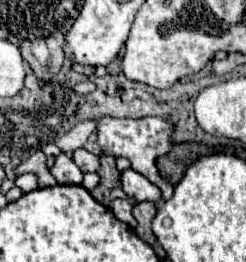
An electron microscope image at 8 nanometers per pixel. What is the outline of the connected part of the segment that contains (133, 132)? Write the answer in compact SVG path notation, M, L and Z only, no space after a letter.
M102 117L96 123L96 135L98 135L98 145L104 155L112 157L126 157L132 163L132 169L148 177L154 185L160 187L162 197L168 199L172 197L174 187L164 181L156 169L156 159L162 155L162 151L172 149L172 133L174 125L166 119L160 117L142 117L142 119L118 119L118 117Z

